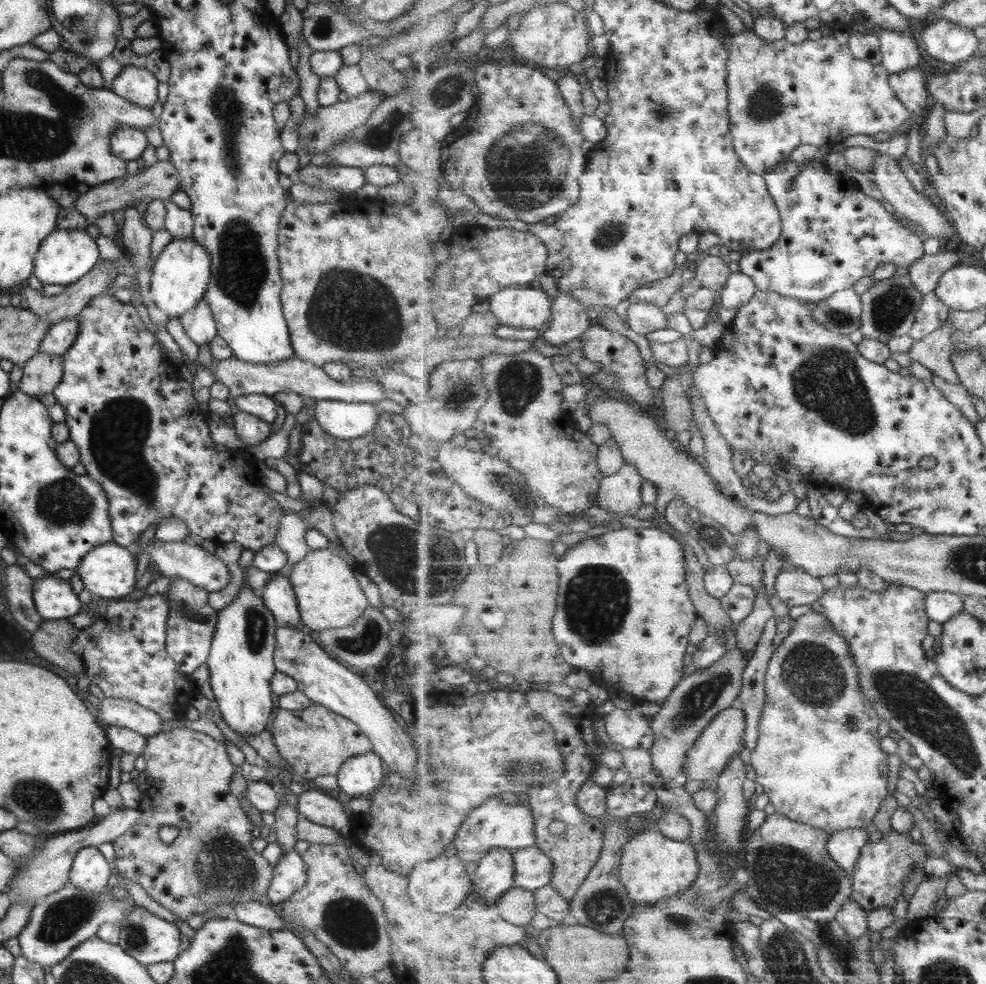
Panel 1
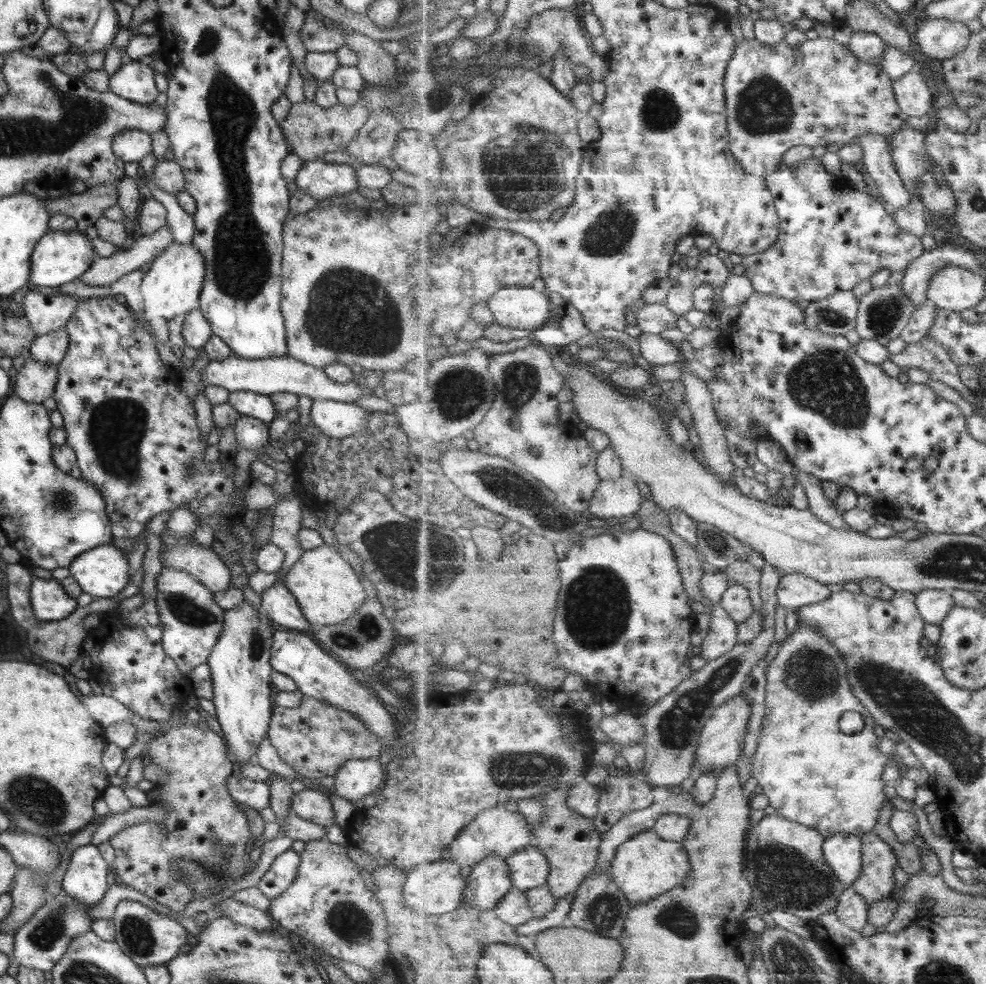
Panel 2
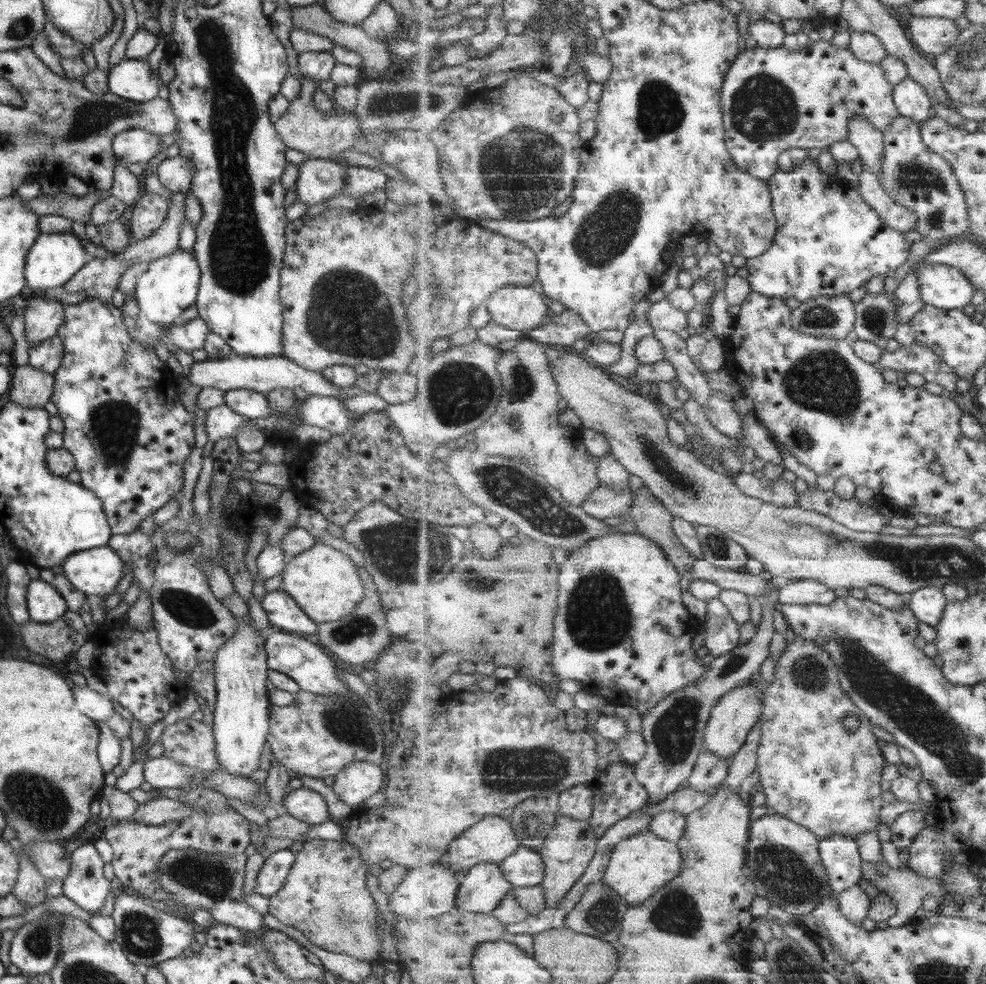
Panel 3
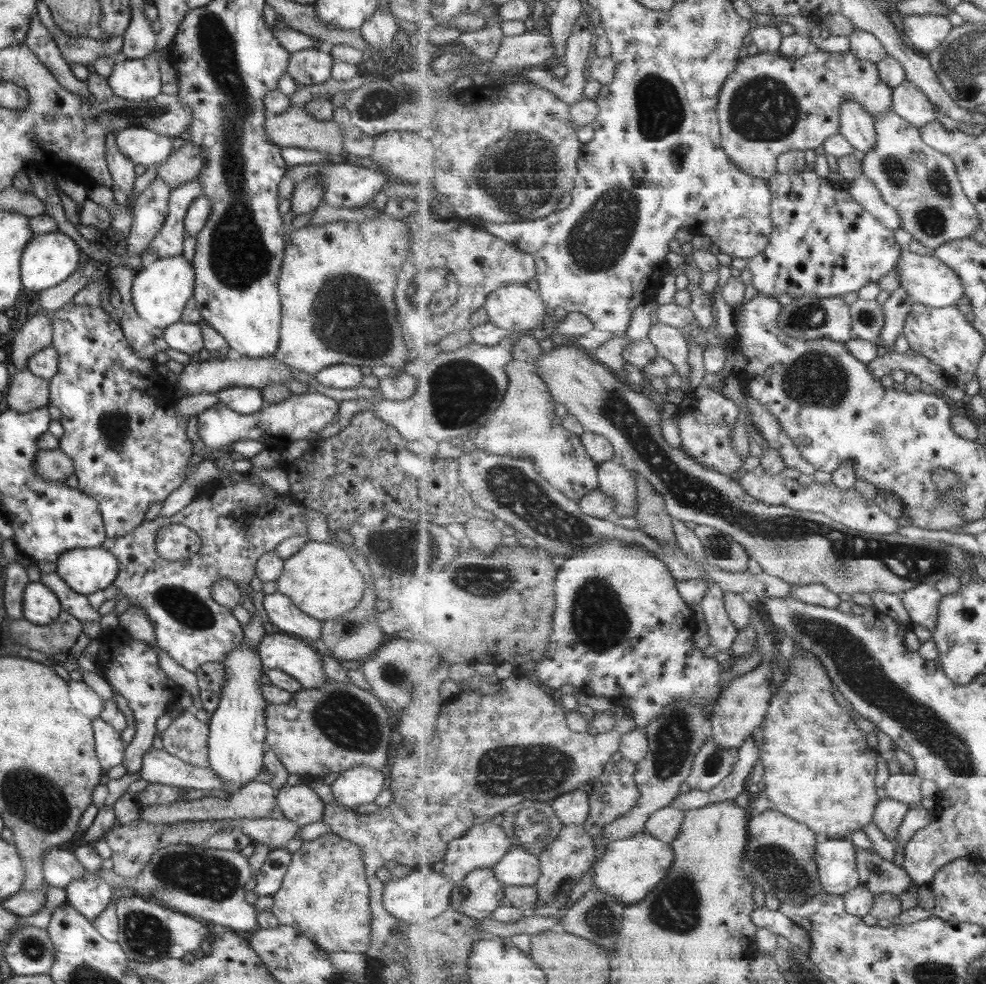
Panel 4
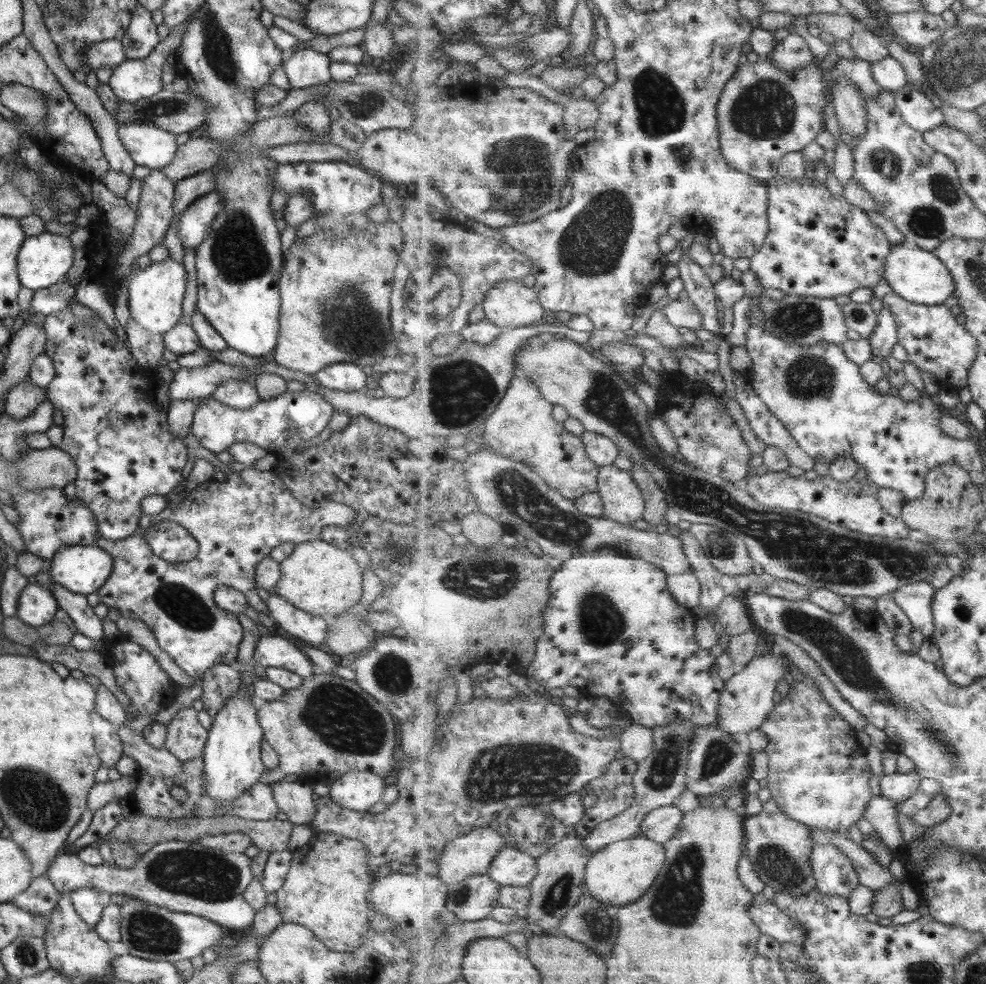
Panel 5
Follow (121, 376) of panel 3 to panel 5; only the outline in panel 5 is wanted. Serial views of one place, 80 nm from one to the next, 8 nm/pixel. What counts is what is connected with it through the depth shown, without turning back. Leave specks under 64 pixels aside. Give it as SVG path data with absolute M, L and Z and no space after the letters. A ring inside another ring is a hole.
M63 308L53 314L49 314L41 324L45 333L45 346L43 346L43 355L47 357L53 365L54 375L51 382L46 386L46 398L50 400L54 410L59 410L62 414L64 423L62 425L62 441L59 448L65 451L73 460L76 466L76 479L72 482L77 489L77 498L85 505L89 512L93 513L97 523L97 530L103 538L110 541L121 540L127 538L138 530L138 518L141 511L139 509L139 501L147 495L159 494L165 497L174 491L174 488L183 480L181 477L181 469L185 466L187 460L185 445L183 440L178 436L173 436L167 426L166 416L156 413L151 405L152 390L157 382L155 370L142 370L131 357L129 348L117 339L117 335L111 329L108 329L103 321L94 314L86 324L78 322L68 308Z

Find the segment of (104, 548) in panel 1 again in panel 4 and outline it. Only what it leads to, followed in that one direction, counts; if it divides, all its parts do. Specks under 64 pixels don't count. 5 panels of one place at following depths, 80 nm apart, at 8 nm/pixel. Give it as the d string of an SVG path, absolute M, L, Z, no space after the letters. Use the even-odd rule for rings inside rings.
M100 547L65 551L55 566L55 575L70 590L84 597L105 590L118 572L117 560Z

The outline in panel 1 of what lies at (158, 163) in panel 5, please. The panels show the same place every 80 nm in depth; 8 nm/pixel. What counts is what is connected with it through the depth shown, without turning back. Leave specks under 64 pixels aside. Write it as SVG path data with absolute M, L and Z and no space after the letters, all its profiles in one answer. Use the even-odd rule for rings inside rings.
M120 126L109 137L109 144L111 155L124 161L135 161L140 158L148 143L142 130Z

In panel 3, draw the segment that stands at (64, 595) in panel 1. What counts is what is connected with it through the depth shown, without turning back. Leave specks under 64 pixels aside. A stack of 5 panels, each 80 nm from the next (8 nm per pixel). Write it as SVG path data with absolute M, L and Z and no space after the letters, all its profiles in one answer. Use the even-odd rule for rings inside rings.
M40 579L30 580L26 590L29 621L43 624L58 620L67 611L65 601L52 585Z

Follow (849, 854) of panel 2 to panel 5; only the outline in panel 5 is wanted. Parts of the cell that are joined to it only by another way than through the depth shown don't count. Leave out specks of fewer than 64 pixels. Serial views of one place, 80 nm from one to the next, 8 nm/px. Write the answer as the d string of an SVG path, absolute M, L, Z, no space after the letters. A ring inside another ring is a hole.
M816 844L812 854L816 889L823 894L848 897L859 885L852 860L836 844Z

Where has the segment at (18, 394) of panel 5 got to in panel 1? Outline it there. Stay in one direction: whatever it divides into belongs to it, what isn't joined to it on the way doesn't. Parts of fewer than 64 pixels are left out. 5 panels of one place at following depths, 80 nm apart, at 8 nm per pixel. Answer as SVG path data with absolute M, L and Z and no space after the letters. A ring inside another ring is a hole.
M35 353L22 364L18 390L35 398L51 394L62 375L61 361L61 357Z

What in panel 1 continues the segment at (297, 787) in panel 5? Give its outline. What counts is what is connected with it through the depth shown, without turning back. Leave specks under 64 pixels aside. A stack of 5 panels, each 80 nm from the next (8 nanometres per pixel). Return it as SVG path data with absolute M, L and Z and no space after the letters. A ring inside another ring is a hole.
M319 790L302 791L297 797L296 811L309 822L332 828L343 838L349 836L349 819L343 813L340 799L334 799Z

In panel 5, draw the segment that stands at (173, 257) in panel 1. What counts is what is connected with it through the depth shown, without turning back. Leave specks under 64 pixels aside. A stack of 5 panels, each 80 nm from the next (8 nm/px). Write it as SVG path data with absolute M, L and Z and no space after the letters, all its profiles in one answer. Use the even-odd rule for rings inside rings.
M171 258L139 269L131 277L127 286L127 306L130 319L150 334L165 334L181 321L181 300L185 283L184 266Z

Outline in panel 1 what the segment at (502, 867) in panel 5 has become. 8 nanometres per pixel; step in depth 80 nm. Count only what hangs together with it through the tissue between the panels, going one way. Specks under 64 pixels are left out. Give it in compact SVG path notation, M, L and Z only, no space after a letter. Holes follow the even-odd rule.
M537 845L513 852L516 868L516 886L527 890L539 890L552 881L554 864L552 858Z

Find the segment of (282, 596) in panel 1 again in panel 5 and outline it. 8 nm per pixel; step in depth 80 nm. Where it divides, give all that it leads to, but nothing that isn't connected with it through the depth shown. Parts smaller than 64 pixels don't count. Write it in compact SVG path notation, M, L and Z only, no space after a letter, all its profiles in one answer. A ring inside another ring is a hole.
M278 595L269 596L265 606L269 617L274 622L275 631L280 634L299 638L313 647L326 642L328 619L297 610Z

